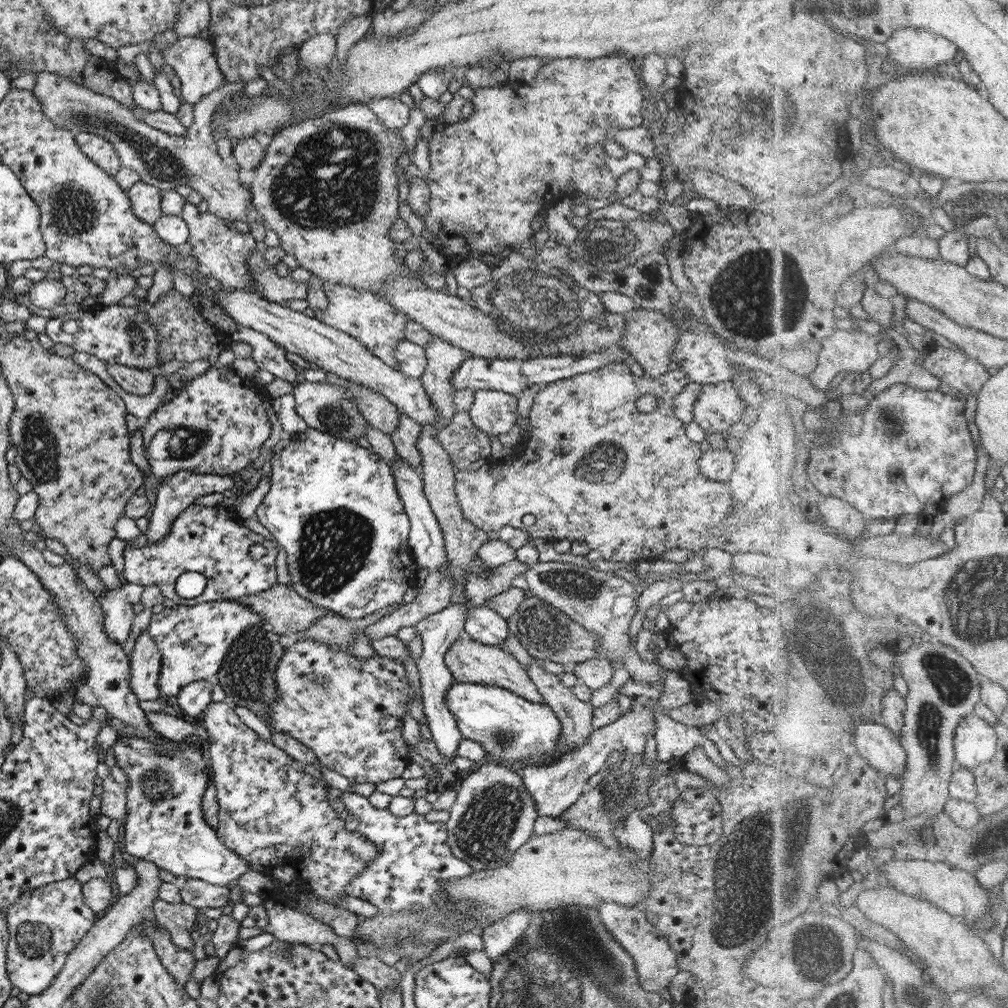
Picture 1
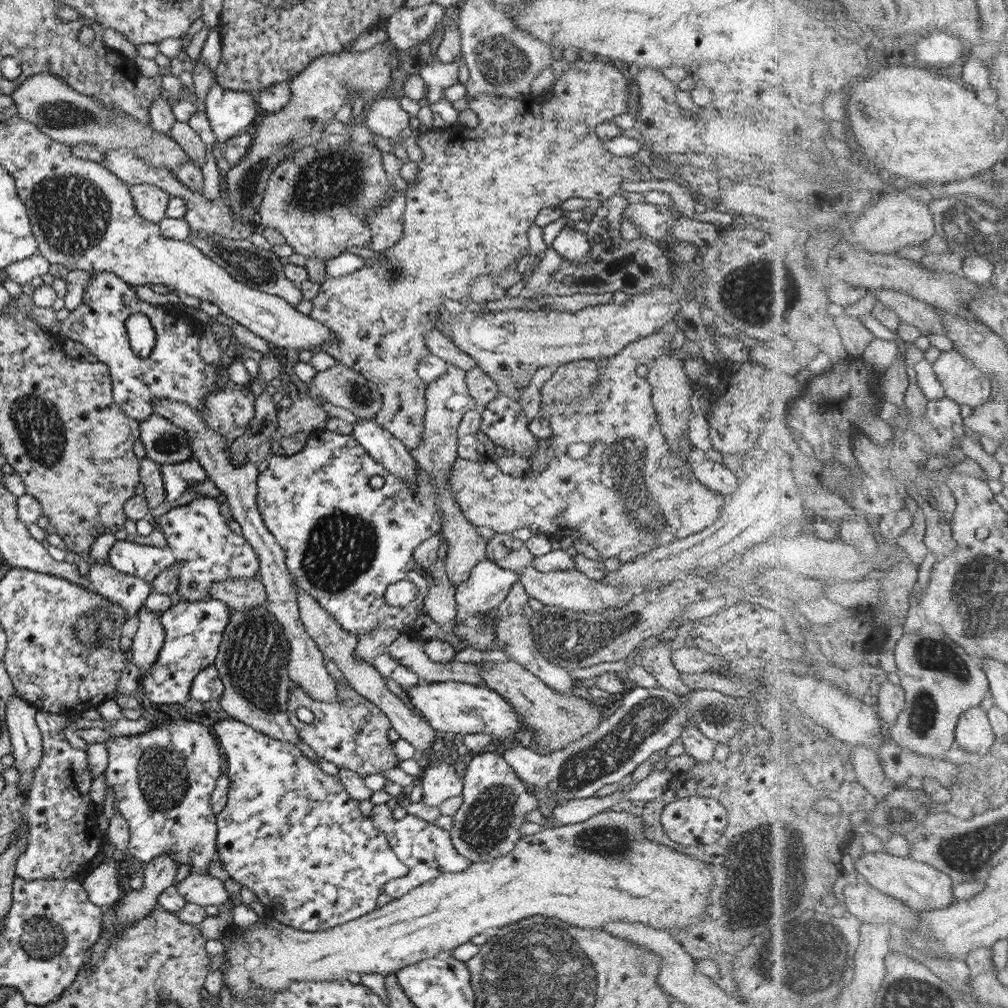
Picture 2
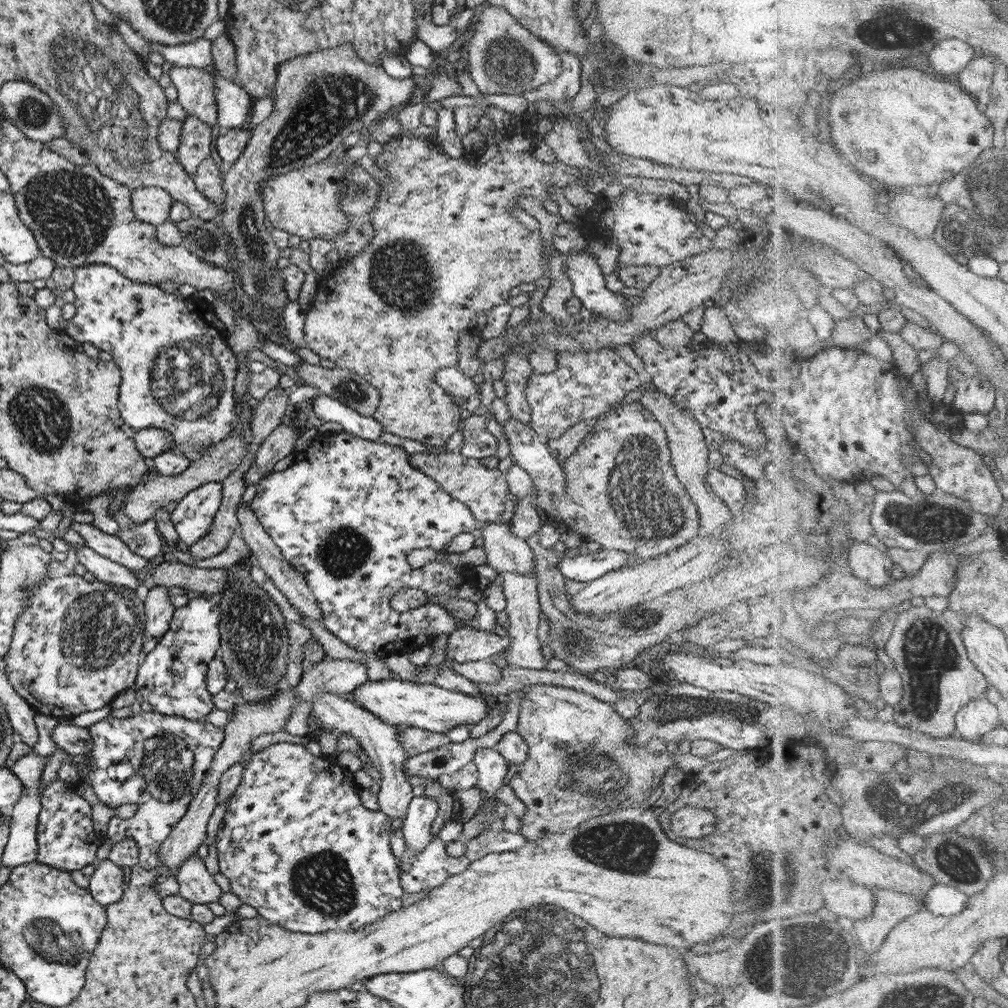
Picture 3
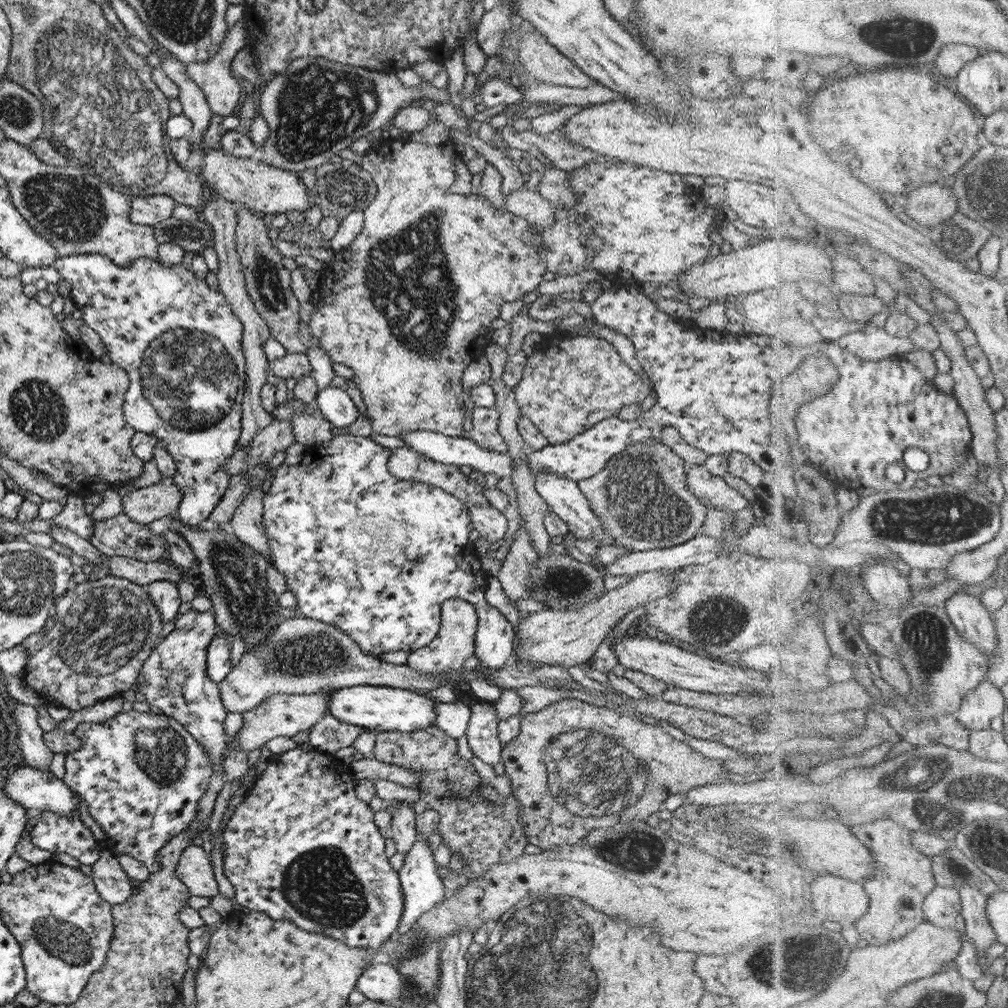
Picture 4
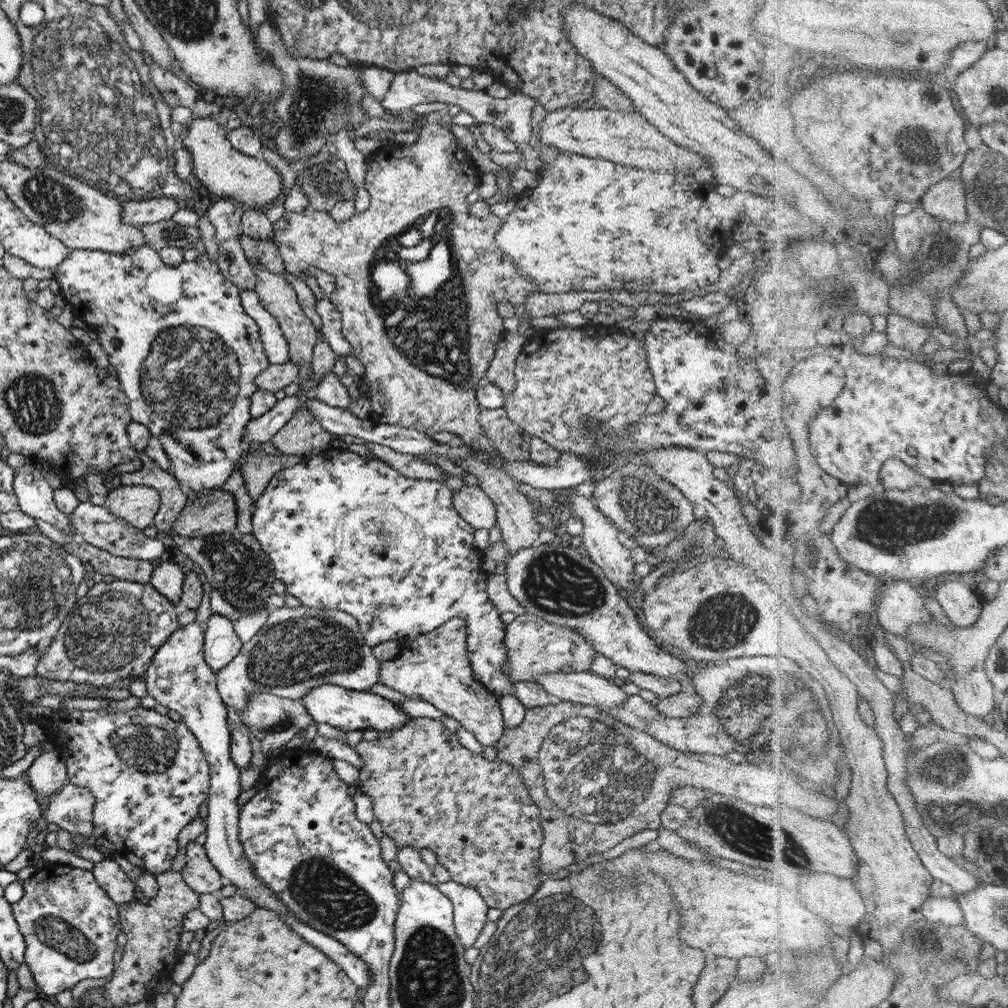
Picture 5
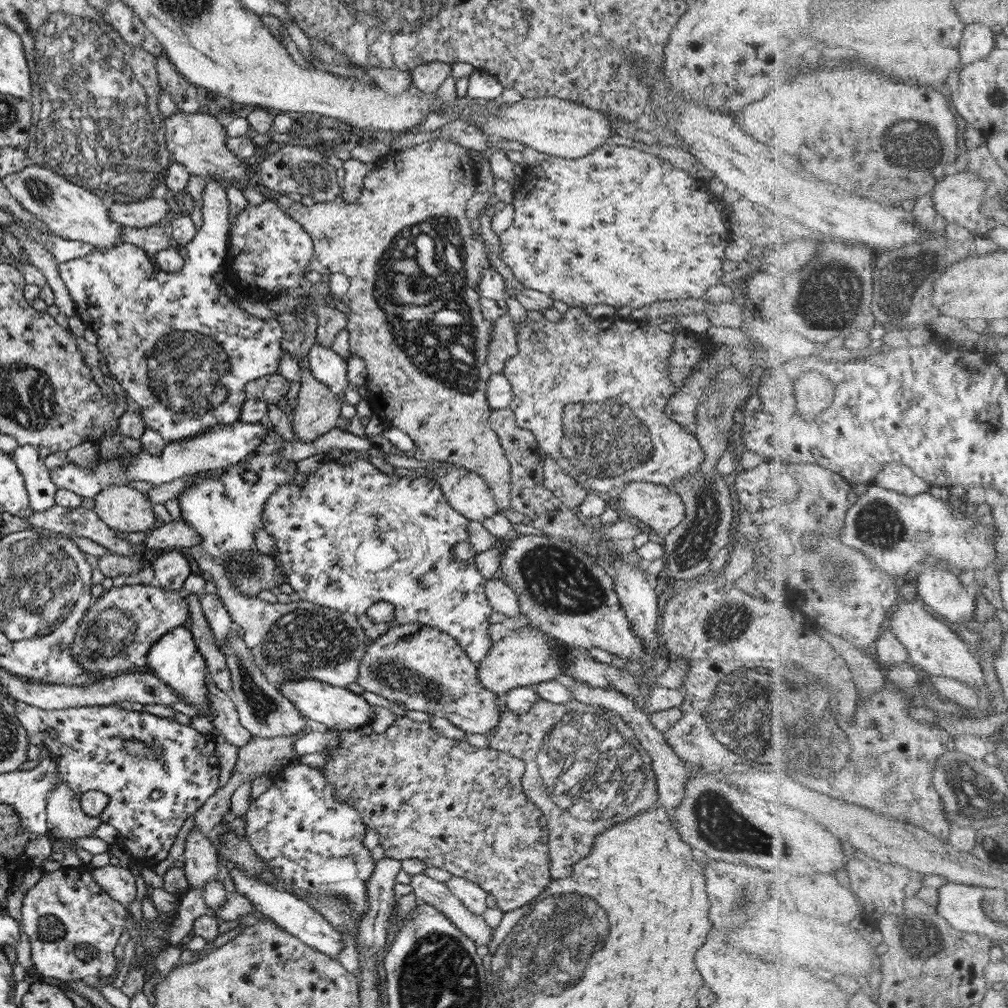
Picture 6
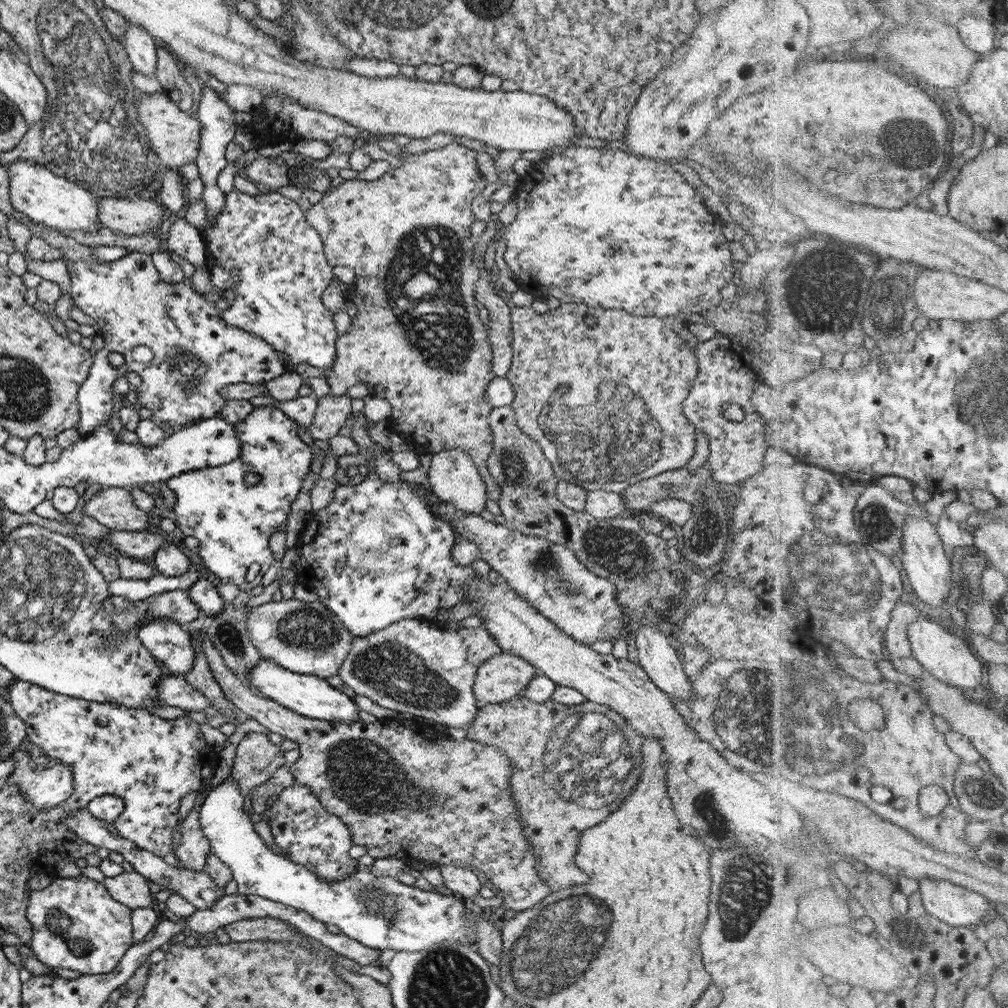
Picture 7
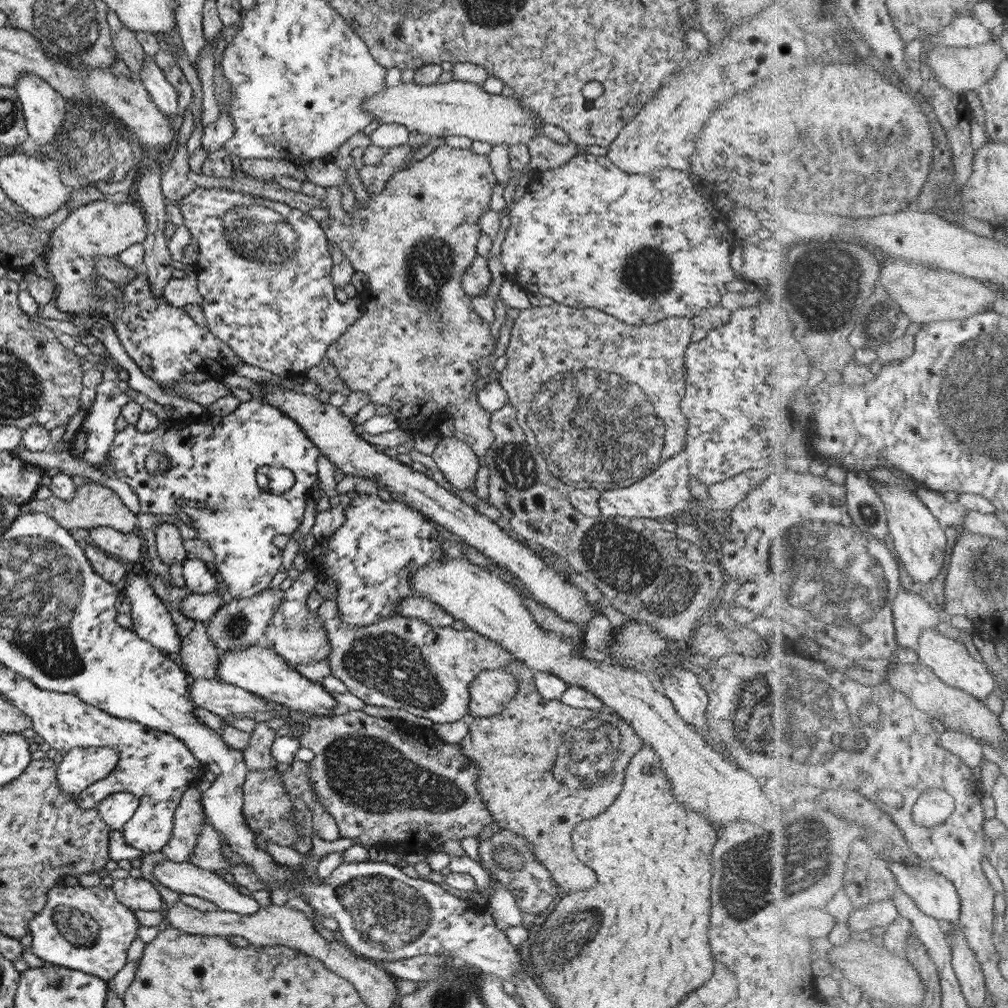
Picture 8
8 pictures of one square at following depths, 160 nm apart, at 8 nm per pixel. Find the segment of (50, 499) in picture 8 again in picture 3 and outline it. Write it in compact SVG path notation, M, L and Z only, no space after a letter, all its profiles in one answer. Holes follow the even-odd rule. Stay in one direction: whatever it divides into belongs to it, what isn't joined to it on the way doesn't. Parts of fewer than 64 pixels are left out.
M243 433L224 438L208 447L197 459L191 461L183 472L175 476L160 475L154 467L152 480L137 483L131 488L127 498L123 499L122 511L130 518L133 524L143 523L143 521L152 519L152 516L160 508L165 507L169 502L177 502L194 488L208 482L220 483L228 474L233 472L236 466L239 466L241 459L246 455L246 446L248 444L250 444L250 438L247 435L244 436Z

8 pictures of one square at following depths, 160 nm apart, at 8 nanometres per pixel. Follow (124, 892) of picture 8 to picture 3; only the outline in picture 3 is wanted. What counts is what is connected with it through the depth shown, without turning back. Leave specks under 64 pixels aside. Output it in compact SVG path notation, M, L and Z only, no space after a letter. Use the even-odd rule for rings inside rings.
M109 859L95 862L95 869L88 877L88 888L93 900L106 907L117 902L123 894L123 873L121 867Z

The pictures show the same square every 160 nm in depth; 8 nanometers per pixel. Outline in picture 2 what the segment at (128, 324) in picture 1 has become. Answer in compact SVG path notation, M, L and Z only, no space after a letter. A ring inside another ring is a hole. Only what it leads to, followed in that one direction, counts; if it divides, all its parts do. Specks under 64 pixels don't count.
M96 272L89 276L85 284L84 292L80 304L74 310L69 311L69 315L59 320L56 332L62 339L68 339L81 343L89 353L96 356L97 362L106 364L112 382L112 399L125 413L125 416L136 420L138 423L149 418L154 413L154 398L164 398L165 400L174 400L175 402L184 402L196 412L202 410L204 398L216 390L215 379L219 374L219 366L207 366L199 356L199 337L201 332L201 322L192 319L183 311L163 310L151 303L141 301L135 294L130 285L124 283L118 276L110 272ZM138 312L144 314L151 324L151 329L155 333L153 348L146 357L137 356L130 347L127 332L125 332L125 321L129 316ZM81 322L81 331L72 332L69 330L70 324Z

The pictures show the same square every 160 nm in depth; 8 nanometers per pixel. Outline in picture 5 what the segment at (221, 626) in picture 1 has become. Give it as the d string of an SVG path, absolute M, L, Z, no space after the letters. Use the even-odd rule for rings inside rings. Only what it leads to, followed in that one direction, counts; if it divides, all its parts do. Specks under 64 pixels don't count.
M194 621L174 629L161 646L153 654L153 658L143 680L146 694L161 706L175 710L181 716L181 722L197 739L199 748L209 767L209 788L207 796L206 839L202 844L209 862L216 868L225 883L236 886L237 893L250 900L256 908L264 908L276 912L284 923L296 932L303 940L317 947L329 960L332 960L354 984L355 988L365 990L370 981L370 972L359 956L349 952L338 940L324 935L302 923L290 915L285 905L274 897L272 890L266 887L257 875L254 875L250 862L243 854L238 841L237 797L241 791L239 786L240 769L235 766L229 754L229 731L226 723L226 707L216 689L216 678L203 660L204 634L201 626Z

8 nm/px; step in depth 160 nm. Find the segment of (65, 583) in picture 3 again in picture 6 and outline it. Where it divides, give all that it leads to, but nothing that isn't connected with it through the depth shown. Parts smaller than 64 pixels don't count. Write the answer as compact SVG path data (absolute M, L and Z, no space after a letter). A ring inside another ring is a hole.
M132 580L129 585L103 591L81 618L82 624L76 628L70 647L71 658L83 672L115 677L145 666L149 647L166 632L181 626L190 613L181 593Z

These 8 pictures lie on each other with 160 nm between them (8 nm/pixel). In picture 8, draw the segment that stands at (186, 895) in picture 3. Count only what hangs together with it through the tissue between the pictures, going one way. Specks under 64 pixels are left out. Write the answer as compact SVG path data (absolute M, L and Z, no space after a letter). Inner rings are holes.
M199 779L181 793L179 804L177 804L177 808L175 808L174 815L172 816L172 829L169 840L160 848L160 851L165 854L167 860L182 863L187 861L192 855L194 842L196 841L198 830L202 827L202 820L204 818L201 804L199 804L201 792L198 789L198 783Z

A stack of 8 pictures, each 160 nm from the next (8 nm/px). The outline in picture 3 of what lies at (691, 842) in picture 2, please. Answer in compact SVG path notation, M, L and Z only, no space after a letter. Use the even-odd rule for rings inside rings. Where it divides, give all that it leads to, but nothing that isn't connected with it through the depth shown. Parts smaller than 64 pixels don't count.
M683 807L671 812L667 820L672 832L683 838L701 839L715 830L717 820L707 809Z

